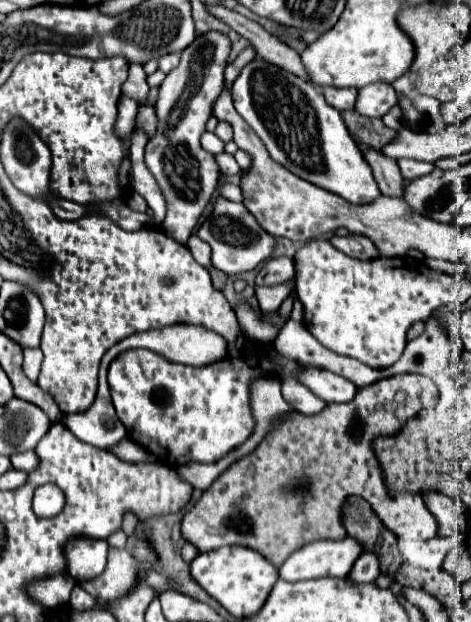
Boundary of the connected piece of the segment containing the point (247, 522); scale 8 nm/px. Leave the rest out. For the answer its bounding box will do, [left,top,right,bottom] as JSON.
[181,373,437,567]

